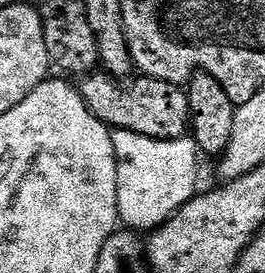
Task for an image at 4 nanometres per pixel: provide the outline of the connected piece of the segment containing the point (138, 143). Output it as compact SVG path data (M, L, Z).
M115 131L113 137L118 163L118 219L127 229L149 233L179 212L199 191L198 144L193 138L157 140L135 132Z

